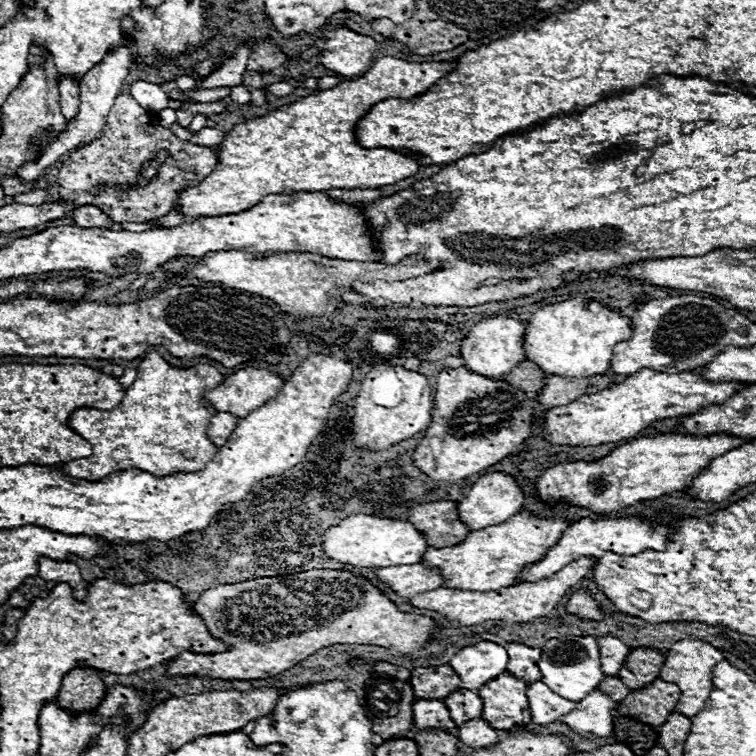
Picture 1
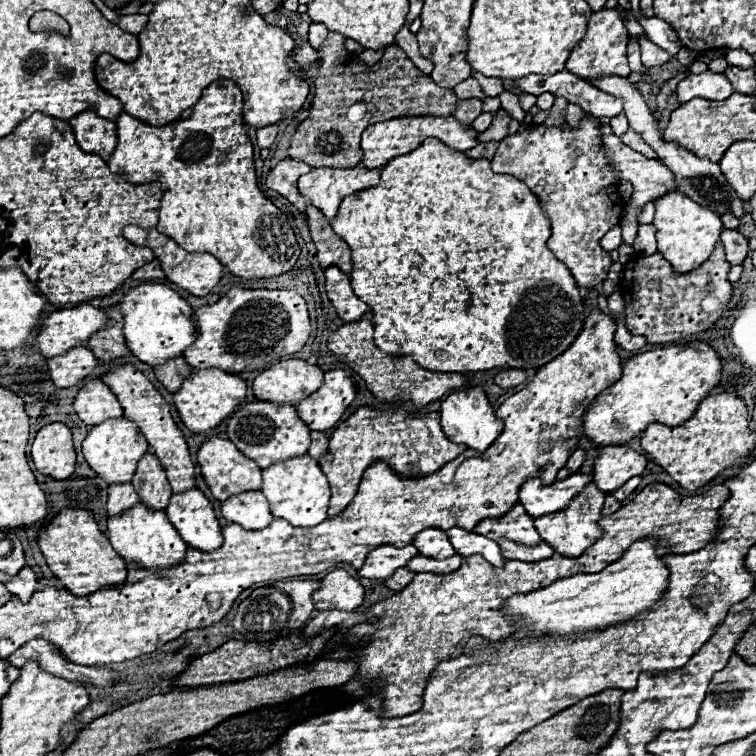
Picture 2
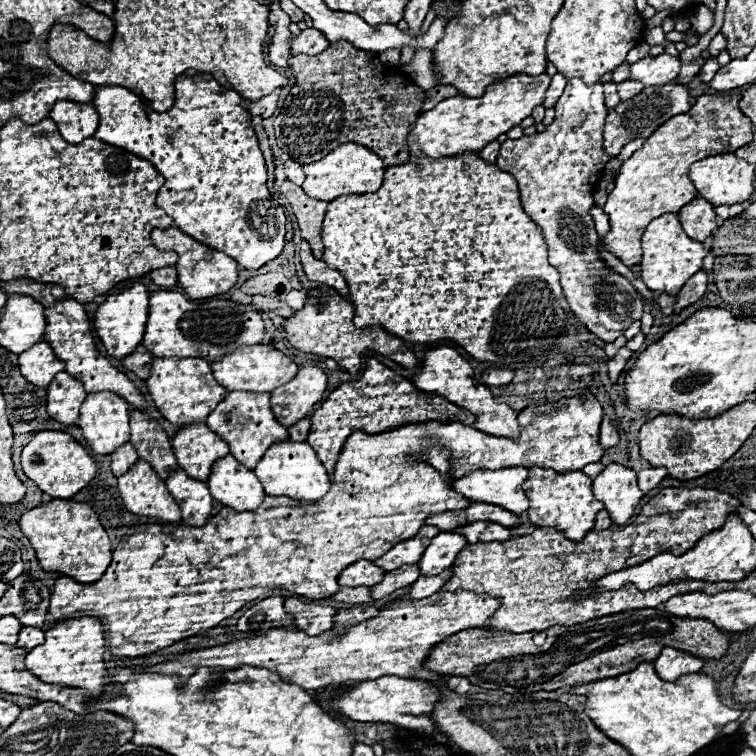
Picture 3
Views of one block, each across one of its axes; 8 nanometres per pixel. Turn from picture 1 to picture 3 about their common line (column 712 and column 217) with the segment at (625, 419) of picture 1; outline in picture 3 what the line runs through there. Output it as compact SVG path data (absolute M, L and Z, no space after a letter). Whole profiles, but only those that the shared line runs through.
M154 358L146 388L160 414L178 426L206 422L206 416L228 394L226 388L222 388L214 376L210 376L210 364L204 358Z

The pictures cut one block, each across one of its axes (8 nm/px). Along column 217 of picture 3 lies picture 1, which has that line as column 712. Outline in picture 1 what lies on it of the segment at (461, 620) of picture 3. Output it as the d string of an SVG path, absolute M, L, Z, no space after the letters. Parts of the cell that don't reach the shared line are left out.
M678 640L666 652L664 666L660 670L660 678L676 684L682 692L676 706L674 706L674 712L680 712L682 716L692 718L694 714L698 714L704 708L704 704L708 700L708 694L712 690L712 668L722 660L724 660L722 652L718 648L714 648L712 644L706 644L702 640Z

